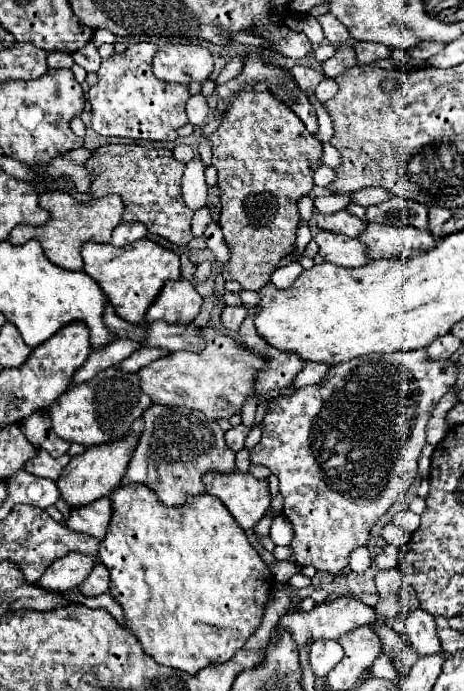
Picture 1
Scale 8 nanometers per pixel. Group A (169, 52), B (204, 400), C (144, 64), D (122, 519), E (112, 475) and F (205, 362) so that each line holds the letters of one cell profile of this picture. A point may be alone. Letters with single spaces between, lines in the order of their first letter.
A
B F
C
D
E

